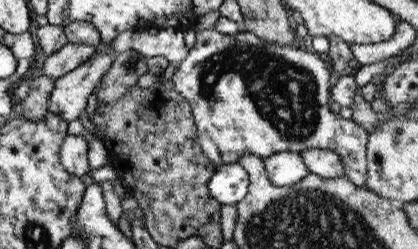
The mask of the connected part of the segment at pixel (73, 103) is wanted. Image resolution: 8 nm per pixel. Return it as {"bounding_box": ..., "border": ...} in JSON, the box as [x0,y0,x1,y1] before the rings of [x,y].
{"bounding_box":[47,42,117,123],"border":[[[101,42],[96,47],[96,54],[54,81],[47,110],[51,114],[62,115],[67,123],[84,114],[87,98],[100,84],[117,54],[112,43]]]}

